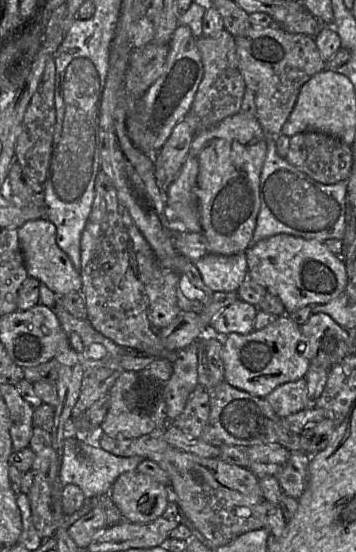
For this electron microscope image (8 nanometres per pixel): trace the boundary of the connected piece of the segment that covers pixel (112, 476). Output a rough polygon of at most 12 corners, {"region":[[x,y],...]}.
{"region":[[67,436],[59,471],[63,487],[86,498],[109,494],[123,473],[145,459],[120,457],[87,440]]}

